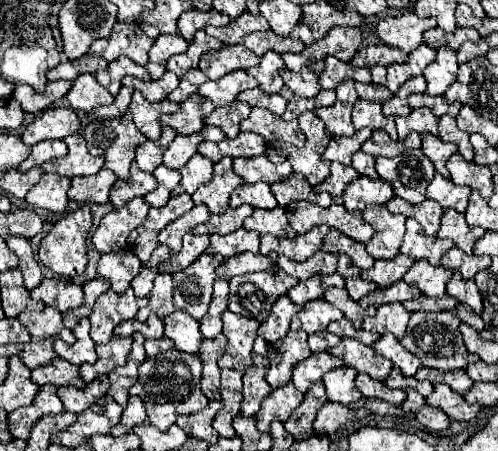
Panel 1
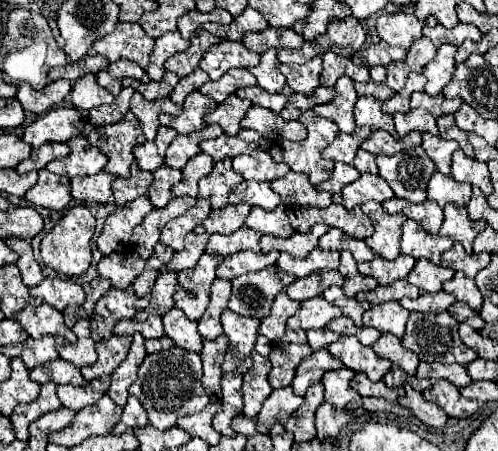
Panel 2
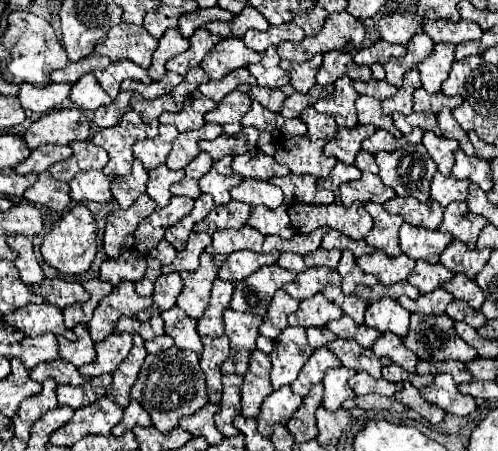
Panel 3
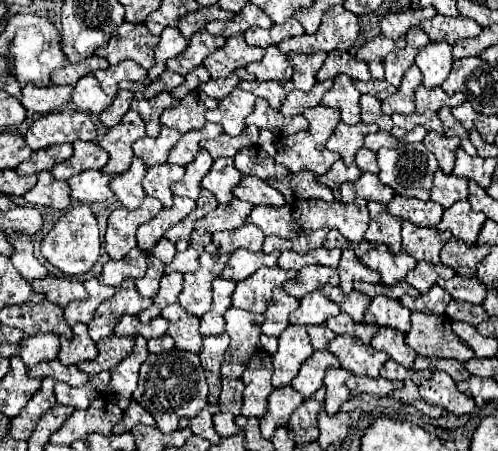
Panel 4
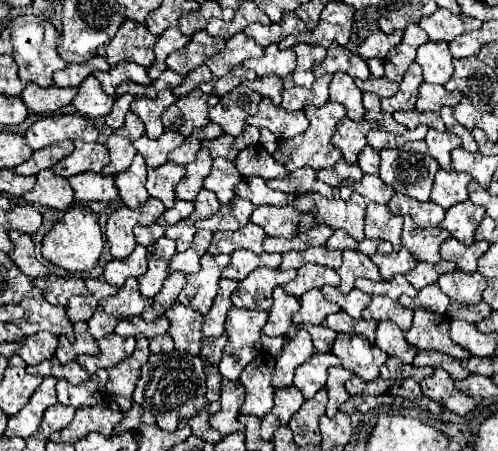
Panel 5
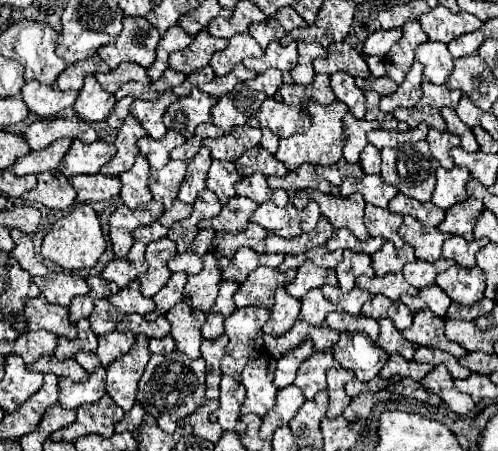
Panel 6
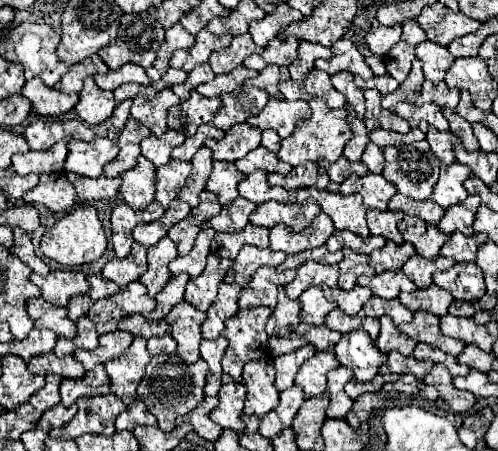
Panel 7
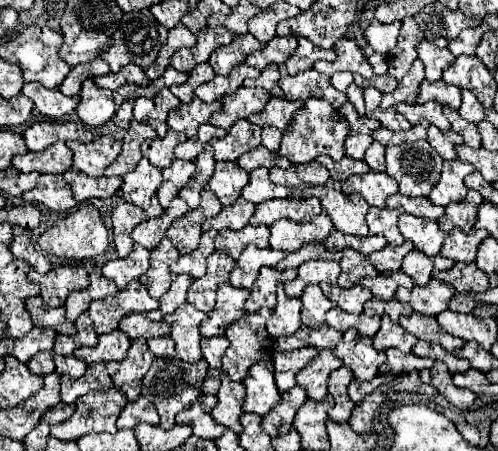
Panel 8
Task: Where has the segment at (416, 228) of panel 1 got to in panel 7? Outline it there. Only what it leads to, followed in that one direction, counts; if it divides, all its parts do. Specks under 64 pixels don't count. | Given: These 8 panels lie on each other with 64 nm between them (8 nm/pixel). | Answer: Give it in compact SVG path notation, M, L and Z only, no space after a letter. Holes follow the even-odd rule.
M404 216L398 224L400 234L406 242L412 242L416 252L424 258L436 258L444 242L448 242L448 236L442 234L434 224L428 224L414 216Z

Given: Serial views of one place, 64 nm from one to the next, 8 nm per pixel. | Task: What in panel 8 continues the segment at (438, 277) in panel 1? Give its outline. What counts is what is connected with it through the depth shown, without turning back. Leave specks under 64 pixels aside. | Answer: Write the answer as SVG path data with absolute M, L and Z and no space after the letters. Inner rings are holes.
M414 248L404 258L402 272L406 272L414 280L414 284L426 286L434 272L438 272L438 270L450 270L452 266L454 266L454 260L450 260L450 258L444 258L440 254L438 256L424 256L424 252L420 252L420 250Z

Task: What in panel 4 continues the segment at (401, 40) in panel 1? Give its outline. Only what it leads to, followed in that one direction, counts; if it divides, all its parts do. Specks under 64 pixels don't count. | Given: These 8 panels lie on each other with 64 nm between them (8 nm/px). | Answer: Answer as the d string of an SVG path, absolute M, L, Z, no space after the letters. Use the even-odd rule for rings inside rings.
M432 6L422 8L422 10L402 10L402 12L390 12L380 20L382 34L386 38L400 38L406 36L406 32L412 26L418 26L424 18L432 18L436 10Z

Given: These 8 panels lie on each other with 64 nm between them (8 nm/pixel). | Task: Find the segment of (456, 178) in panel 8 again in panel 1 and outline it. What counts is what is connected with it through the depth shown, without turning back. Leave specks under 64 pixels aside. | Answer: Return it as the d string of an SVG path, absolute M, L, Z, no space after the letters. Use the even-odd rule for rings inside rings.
M436 172L432 182L428 184L426 196L436 200L442 208L454 208L458 212L464 212L468 206L470 188L468 186L454 186L452 180L448 180Z

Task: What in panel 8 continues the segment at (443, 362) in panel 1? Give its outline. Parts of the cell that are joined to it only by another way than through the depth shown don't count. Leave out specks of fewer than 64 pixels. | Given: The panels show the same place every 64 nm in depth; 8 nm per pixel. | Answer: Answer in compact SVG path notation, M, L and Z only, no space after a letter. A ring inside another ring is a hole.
M412 312L410 316L400 316L400 326L420 340L436 342L436 344L444 346L448 352L454 352L464 346L464 340L460 340L452 334L446 334L434 316L424 316L424 314Z

